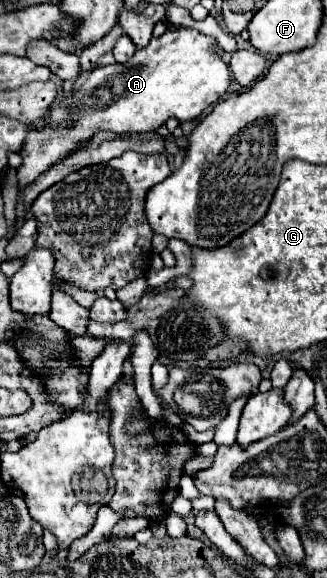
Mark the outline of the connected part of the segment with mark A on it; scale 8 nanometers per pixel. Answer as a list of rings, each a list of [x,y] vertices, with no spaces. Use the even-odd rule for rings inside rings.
[[[173,28],[167,30],[159,38],[151,38],[149,46],[137,50],[129,62],[125,64],[109,64],[109,66],[97,66],[87,80],[73,90],[73,96],[65,96],[59,92],[59,96],[53,100],[53,106],[49,108],[49,114],[45,116],[45,130],[29,134],[25,138],[25,146],[21,150],[23,166],[17,170],[19,188],[25,186],[25,182],[33,182],[41,170],[47,170],[53,166],[53,162],[59,162],[69,154],[69,150],[77,150],[77,146],[83,146],[93,138],[99,130],[109,132],[149,132],[157,130],[161,124],[167,122],[167,118],[175,116],[179,122],[195,120],[199,118],[213,102],[217,102],[231,84],[231,74],[227,68],[227,62],[223,56],[215,50],[217,40],[215,36],[205,36],[195,28]]]

